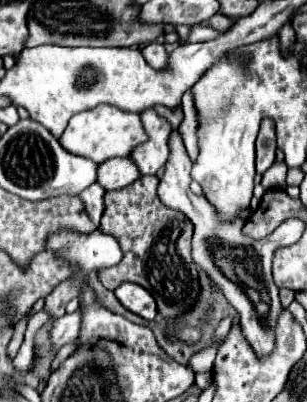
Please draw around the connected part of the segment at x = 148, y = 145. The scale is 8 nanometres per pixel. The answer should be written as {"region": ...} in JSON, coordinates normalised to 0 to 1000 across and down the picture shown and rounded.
{"region":[[[476,271],[463,286],[463,311],[476,321],[482,351],[450,361],[436,381],[423,381],[423,396],[443,400],[443,415],[456,435],[508,435],[521,415],[534,415],[547,396],[547,336],[554,336],[554,306],[508,286],[502,271]]]}

